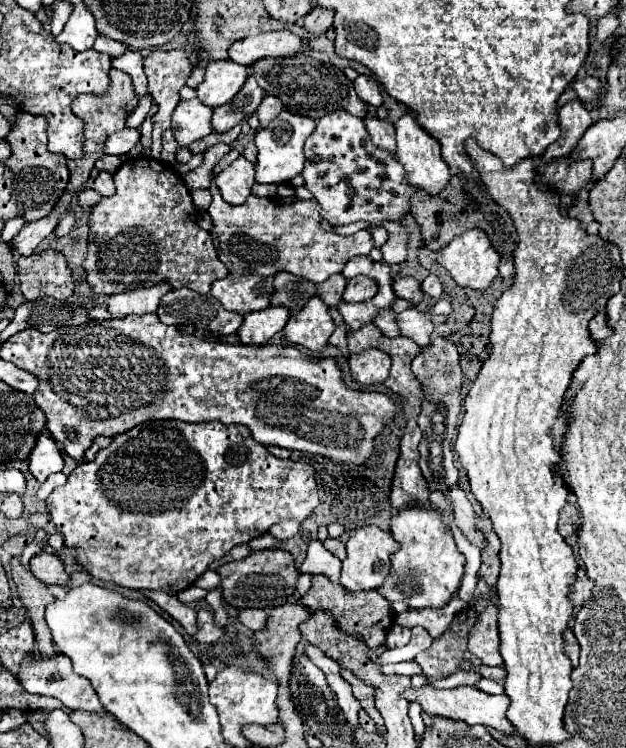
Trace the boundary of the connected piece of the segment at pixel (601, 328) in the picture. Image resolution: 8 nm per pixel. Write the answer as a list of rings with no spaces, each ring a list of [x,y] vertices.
[[[604,311],[596,313],[596,317],[590,321],[588,329],[590,329],[590,335],[592,335],[594,341],[602,341],[602,339],[610,337],[610,327],[606,323],[606,313]]]

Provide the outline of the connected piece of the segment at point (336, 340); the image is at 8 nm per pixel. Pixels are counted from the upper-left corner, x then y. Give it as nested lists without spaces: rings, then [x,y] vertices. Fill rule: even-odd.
[[[340,323],[340,325],[336,327],[336,331],[332,333],[332,337],[330,337],[330,343],[336,345],[336,347],[340,347],[342,353],[348,357],[350,353],[348,353],[348,349],[346,349],[346,333],[348,333],[348,325],[346,325],[346,323]]]

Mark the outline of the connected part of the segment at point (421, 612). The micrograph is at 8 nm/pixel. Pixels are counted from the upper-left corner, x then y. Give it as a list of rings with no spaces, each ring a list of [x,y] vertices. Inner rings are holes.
[[[454,597],[450,603],[446,603],[440,609],[408,609],[400,615],[396,615],[396,623],[402,627],[424,627],[432,637],[440,637],[448,625],[454,621],[456,613],[466,609],[468,603],[460,597]]]

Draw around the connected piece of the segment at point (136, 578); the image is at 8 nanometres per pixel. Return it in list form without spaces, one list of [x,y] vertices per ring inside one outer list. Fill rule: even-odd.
[[[146,421],[136,425],[134,429],[118,435],[106,449],[100,449],[94,461],[82,461],[76,469],[68,475],[64,487],[54,489],[48,499],[48,511],[56,525],[56,529],[64,535],[64,545],[78,549],[78,561],[86,567],[86,571],[102,581],[112,581],[122,587],[130,589],[158,589],[164,593],[178,593],[194,585],[194,581],[208,569],[214,559],[220,559],[228,553],[234,545],[248,543],[250,539],[268,533],[268,529],[284,519],[304,521],[320,503],[318,487],[314,479],[314,467],[302,461],[292,459],[278,459],[274,457],[264,445],[252,439],[252,433],[244,425],[224,425],[220,421],[208,423],[180,423],[180,421]]]

